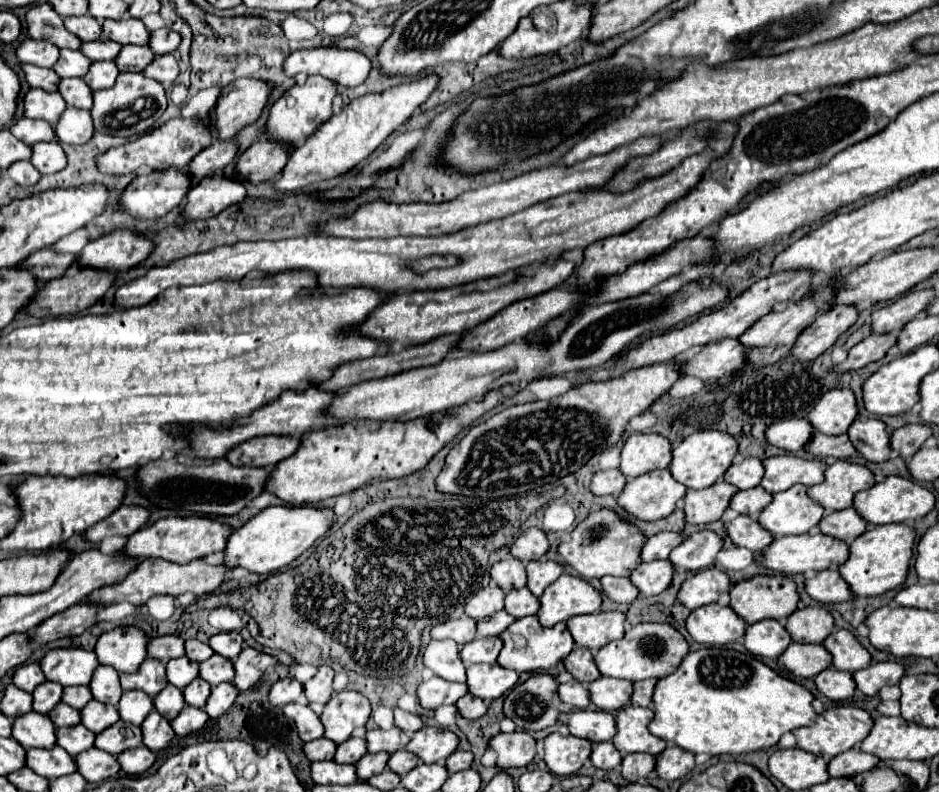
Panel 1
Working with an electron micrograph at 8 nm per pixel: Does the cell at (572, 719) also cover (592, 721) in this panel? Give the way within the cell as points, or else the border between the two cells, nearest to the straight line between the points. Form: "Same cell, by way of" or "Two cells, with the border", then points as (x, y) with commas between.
Same cell, by way of (582, 720)

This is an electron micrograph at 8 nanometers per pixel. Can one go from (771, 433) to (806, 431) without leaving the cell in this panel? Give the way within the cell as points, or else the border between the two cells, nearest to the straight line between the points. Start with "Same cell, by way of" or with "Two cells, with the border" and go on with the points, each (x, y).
Same cell, by way of (788, 431)

